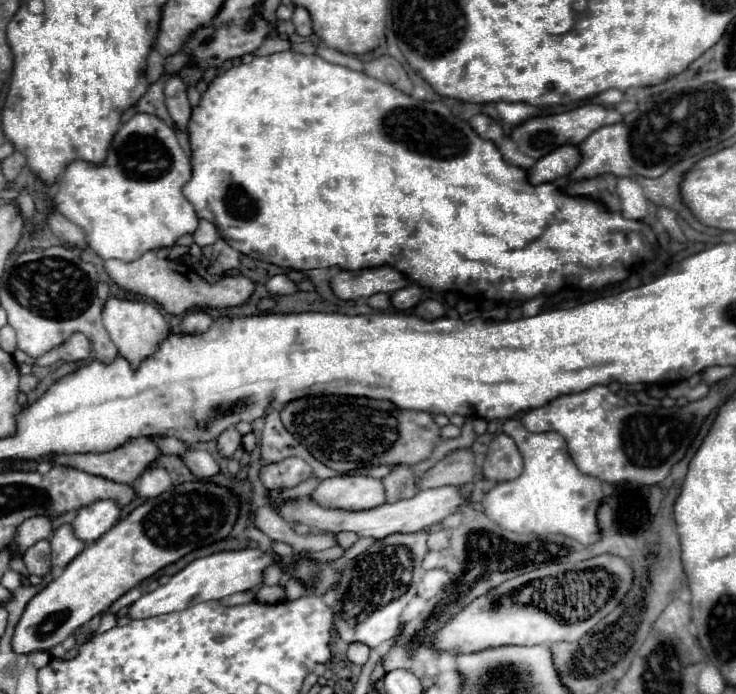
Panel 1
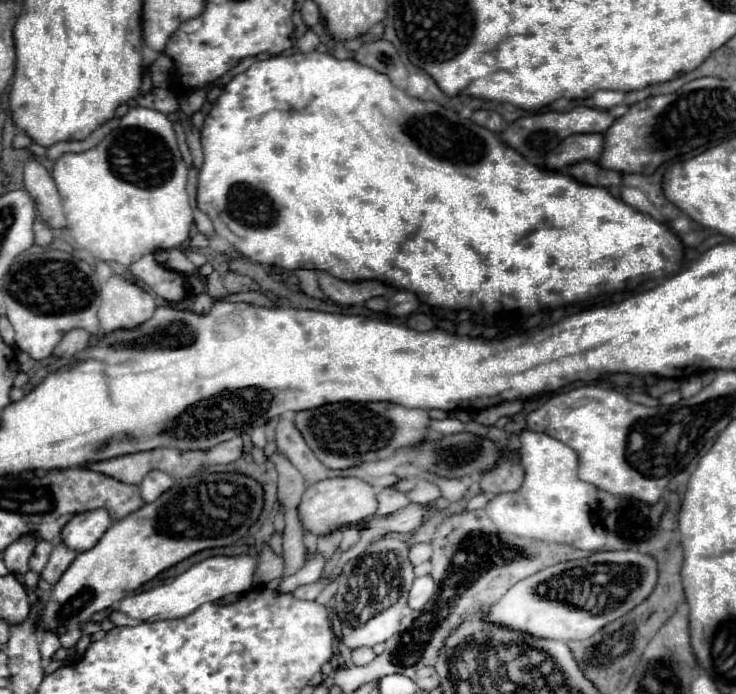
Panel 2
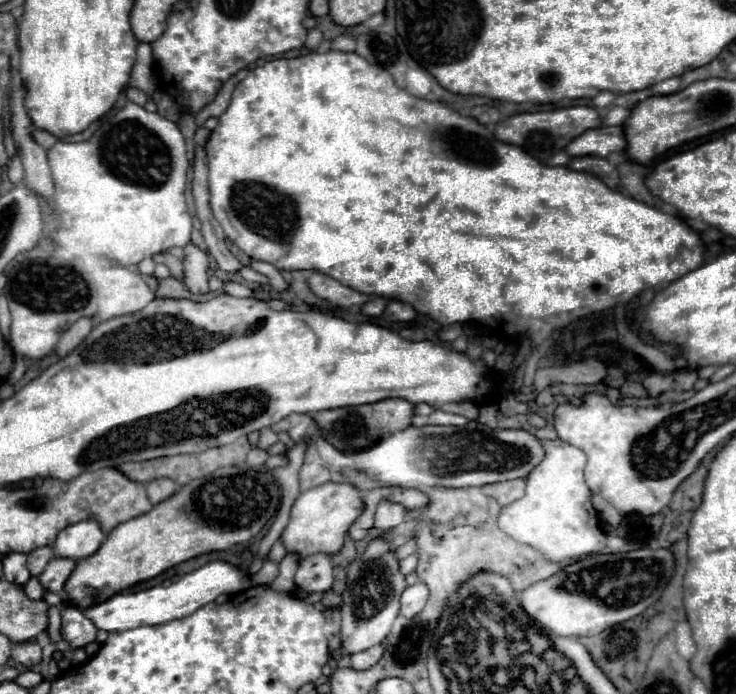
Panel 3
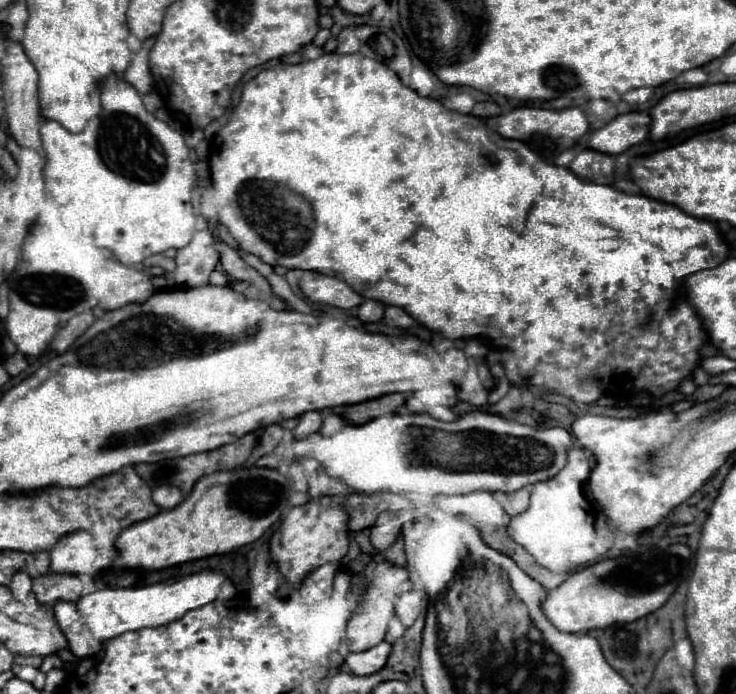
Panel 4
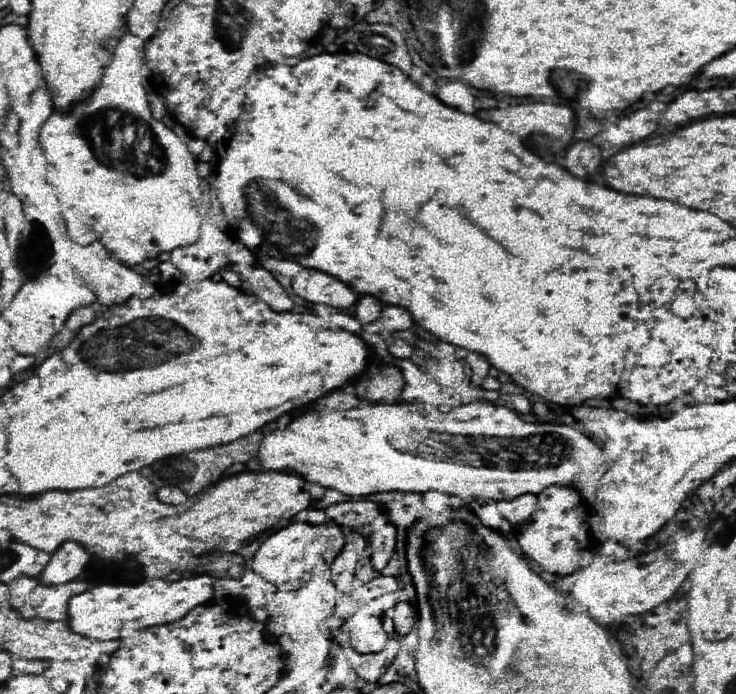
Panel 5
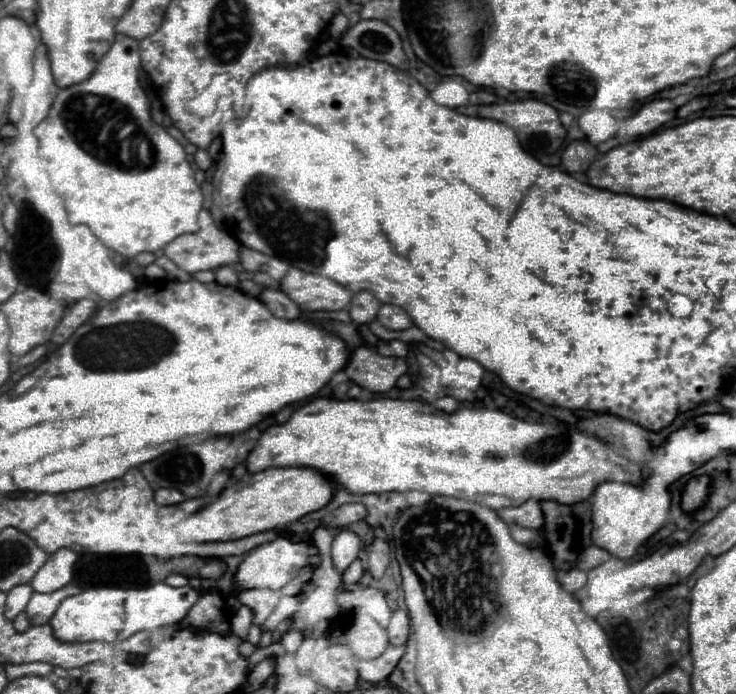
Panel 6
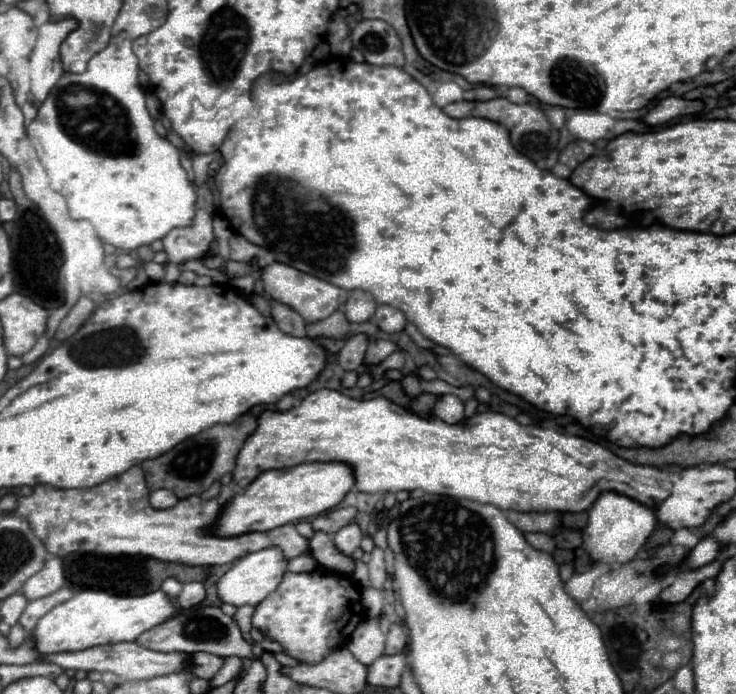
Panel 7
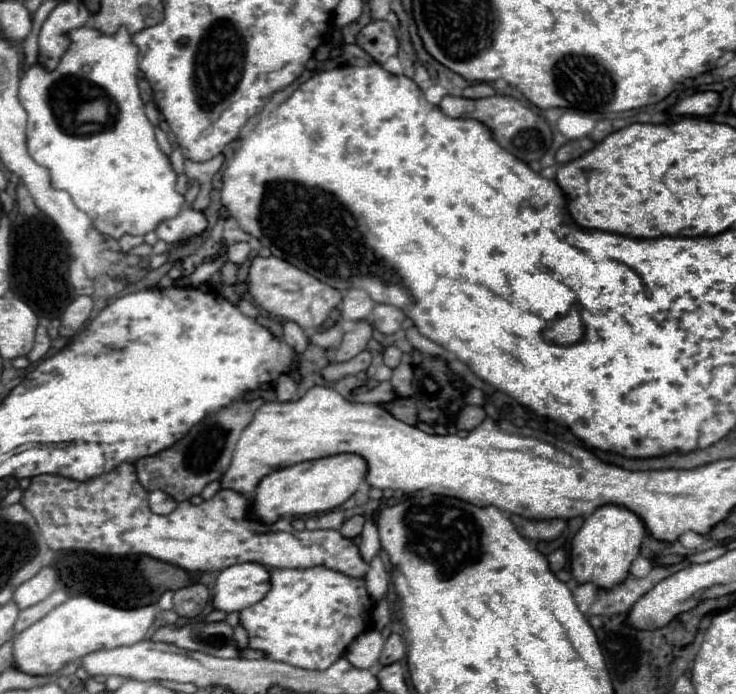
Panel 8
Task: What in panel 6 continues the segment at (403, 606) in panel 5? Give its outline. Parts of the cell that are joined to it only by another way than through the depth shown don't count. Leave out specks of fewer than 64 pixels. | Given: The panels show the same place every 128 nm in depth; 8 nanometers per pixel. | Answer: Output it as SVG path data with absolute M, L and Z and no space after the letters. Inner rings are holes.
M396 610L392 614L390 626L388 626L390 646L402 646L402 644L406 644L408 634L410 634L410 618L408 618L408 614L404 610Z

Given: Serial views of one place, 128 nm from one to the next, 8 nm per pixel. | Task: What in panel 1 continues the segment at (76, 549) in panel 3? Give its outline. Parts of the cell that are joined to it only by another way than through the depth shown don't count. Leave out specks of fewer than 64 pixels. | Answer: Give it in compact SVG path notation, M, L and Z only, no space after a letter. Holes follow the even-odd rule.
M98 500L90 506L78 510L72 528L74 536L86 544L96 542L104 532L108 532L120 518L120 510L112 500Z

